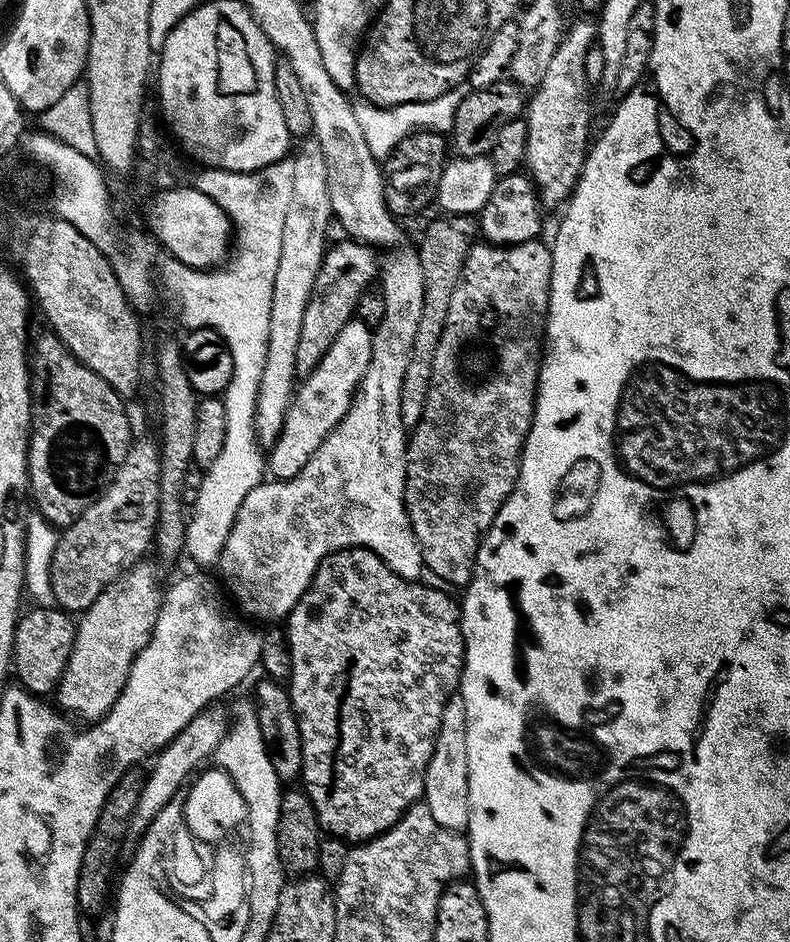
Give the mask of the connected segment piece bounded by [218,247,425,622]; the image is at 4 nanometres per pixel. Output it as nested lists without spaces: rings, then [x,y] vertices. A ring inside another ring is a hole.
[[[415,247],[402,249],[385,264],[383,261],[378,291],[385,302],[382,322],[373,331],[370,366],[366,366],[366,374],[356,389],[350,410],[346,410],[342,422],[338,422],[326,442],[314,450],[314,458],[310,458],[294,478],[268,478],[246,494],[226,538],[226,546],[222,546],[218,561],[219,579],[222,584],[224,579],[227,595],[232,595],[240,603],[241,613],[249,612],[260,620],[272,620],[268,622],[283,621],[310,586],[320,563],[339,548],[368,548],[378,554],[394,574],[407,580],[419,581],[420,572],[425,571],[420,543],[410,526],[408,508],[404,505],[408,441],[400,417],[402,378],[410,363],[410,346],[414,346],[414,334],[422,315],[422,262]]]

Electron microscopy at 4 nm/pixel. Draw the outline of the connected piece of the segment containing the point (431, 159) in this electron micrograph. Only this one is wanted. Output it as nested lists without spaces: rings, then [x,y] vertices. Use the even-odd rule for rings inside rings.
[[[417,130],[411,132],[387,158],[382,161],[384,173],[384,197],[386,206],[393,216],[403,218],[420,212],[429,203],[433,203],[436,187],[444,165],[450,156],[450,148],[441,133],[431,130]]]

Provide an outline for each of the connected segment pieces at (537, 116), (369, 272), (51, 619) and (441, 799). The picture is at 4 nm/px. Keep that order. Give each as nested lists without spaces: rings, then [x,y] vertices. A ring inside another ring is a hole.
[[[591,19],[588,20],[576,20],[573,24],[571,21],[571,23],[564,28],[560,37],[558,50],[554,50],[554,58],[551,60],[549,68],[546,69],[546,74],[542,77],[542,82],[538,87],[531,89],[530,95],[526,100],[526,119],[528,125],[526,126],[526,158],[524,162],[527,175],[532,177],[532,182],[536,185],[536,195],[539,196],[540,203],[545,209],[556,207],[559,209],[561,205],[567,201],[568,197],[572,195],[572,192],[576,188],[578,178],[580,177],[580,172],[584,169],[584,158],[590,147],[590,135],[588,136],[588,131],[592,128],[592,96],[588,93],[588,91],[590,91],[590,85],[586,78],[586,54],[596,44],[596,25]]]
[[[343,239],[325,251],[322,266],[310,290],[310,302],[306,302],[306,310],[302,313],[302,331],[298,337],[296,359],[296,374],[300,378],[310,375],[318,366],[318,362],[322,362],[326,350],[334,346],[334,338],[338,338],[342,326],[346,326],[346,322],[356,316],[359,296],[373,287],[378,276],[377,249],[361,244],[358,240]]]
[[[40,606],[33,609],[33,612],[25,611],[22,622],[16,625],[11,663],[14,665],[15,679],[16,676],[20,679],[17,680],[19,687],[44,698],[55,693],[56,685],[66,670],[66,662],[70,658],[76,637],[76,624],[64,624],[66,616],[63,611],[53,610],[54,612],[48,613],[48,610]]]
[[[458,694],[452,696],[447,702],[446,706],[442,710],[442,718],[440,719],[440,729],[436,735],[436,741],[434,742],[434,754],[430,758],[428,763],[428,769],[426,770],[426,778],[424,779],[424,794],[422,797],[423,803],[428,805],[430,814],[434,814],[434,822],[438,822],[442,827],[449,828],[451,832],[464,832],[468,827],[468,759],[466,758],[466,706],[464,705],[464,699]]]

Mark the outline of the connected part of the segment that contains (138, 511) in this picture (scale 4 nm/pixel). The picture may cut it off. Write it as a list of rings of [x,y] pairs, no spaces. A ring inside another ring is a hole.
[[[133,439],[122,466],[118,466],[108,487],[96,497],[81,516],[59,533],[50,566],[50,582],[55,605],[67,613],[79,614],[88,609],[106,586],[124,573],[130,565],[145,559],[144,552],[153,547],[158,506],[160,505],[160,445],[155,439]]]

